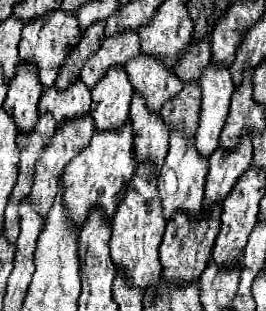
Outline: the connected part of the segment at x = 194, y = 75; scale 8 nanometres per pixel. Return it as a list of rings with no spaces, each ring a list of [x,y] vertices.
[[[198,41],[186,49],[186,53],[176,61],[176,77],[180,77],[182,83],[188,81],[200,81],[204,67],[210,63],[210,41]]]

